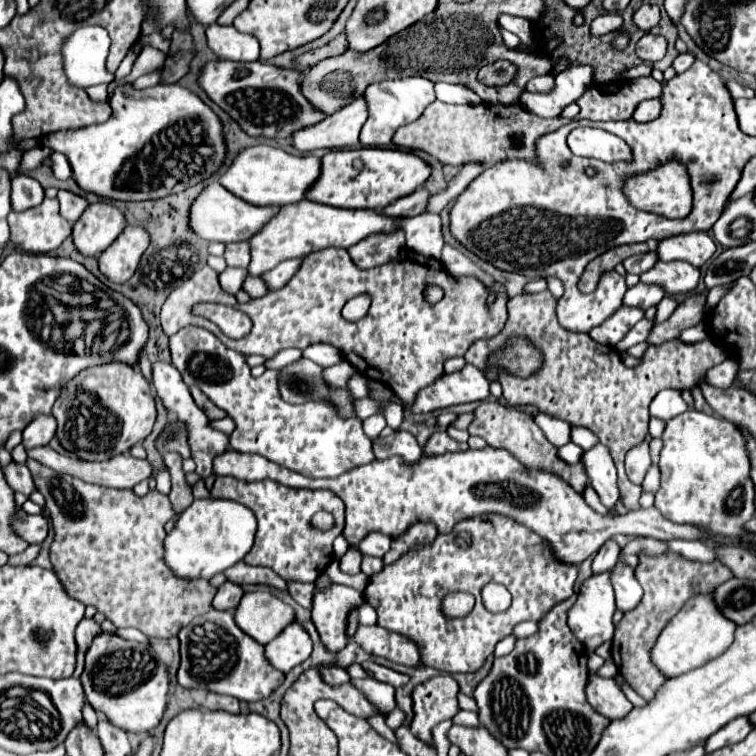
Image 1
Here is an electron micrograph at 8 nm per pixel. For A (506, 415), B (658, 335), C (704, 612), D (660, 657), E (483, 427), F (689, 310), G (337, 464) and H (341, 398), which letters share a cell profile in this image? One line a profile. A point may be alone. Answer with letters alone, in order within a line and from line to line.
A E
B F
C D
G
H

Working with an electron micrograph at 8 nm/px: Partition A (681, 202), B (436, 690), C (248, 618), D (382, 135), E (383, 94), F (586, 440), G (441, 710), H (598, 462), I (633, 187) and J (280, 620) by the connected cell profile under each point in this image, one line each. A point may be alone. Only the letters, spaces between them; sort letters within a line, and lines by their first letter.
A I
B G
C J
D E
F
H

